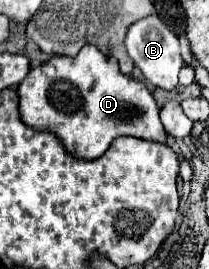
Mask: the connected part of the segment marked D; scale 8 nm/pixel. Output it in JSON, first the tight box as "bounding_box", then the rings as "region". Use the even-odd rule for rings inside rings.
{"bounding_box":[19,46,167,160],"region":[[[85,46],[75,58],[53,56],[49,62],[31,68],[27,78],[19,84],[19,110],[25,124],[55,132],[63,140],[67,152],[73,152],[73,156],[85,160],[95,160],[97,156],[105,154],[109,144],[123,134],[155,142],[167,140],[167,132],[159,120],[159,106],[149,88],[143,82],[121,74],[117,60],[105,56],[95,46]]]}

